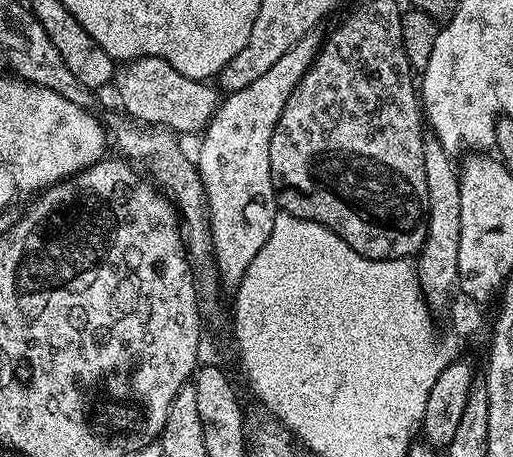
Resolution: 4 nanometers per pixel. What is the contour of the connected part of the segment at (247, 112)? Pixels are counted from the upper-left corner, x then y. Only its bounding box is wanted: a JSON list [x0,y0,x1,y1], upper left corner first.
[195,31,319,291]

